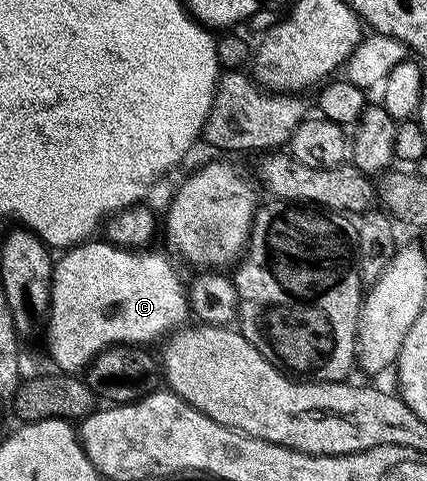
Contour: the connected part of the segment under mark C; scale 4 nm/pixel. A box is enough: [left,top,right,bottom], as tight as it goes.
[43,241,191,372]

